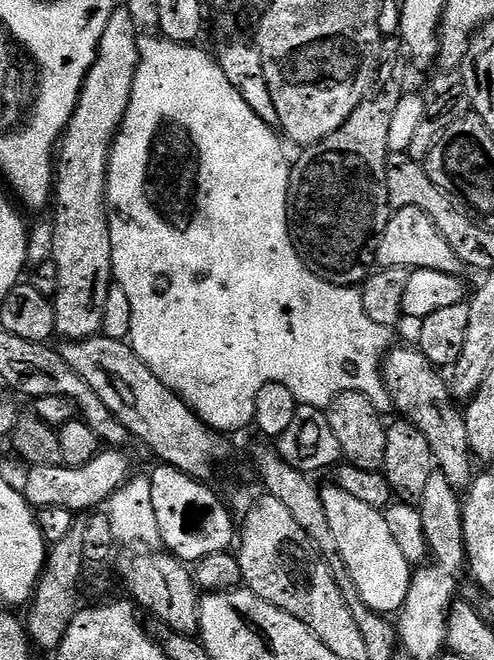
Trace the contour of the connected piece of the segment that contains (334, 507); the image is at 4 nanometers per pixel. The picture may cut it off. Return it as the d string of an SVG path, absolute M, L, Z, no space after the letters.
M329 486L328 489L325 487L320 498L322 506L326 508L326 519L330 521L334 542L360 600L372 612L399 613L400 607L404 605L404 596L408 592L408 581L412 578L413 569L406 554L398 550L398 542L394 542L390 535L390 526L386 526L383 511L366 506L366 502L358 502L358 498L335 486Z

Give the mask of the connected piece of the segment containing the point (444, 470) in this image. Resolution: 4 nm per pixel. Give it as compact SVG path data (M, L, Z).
M393 347L391 351L385 355L382 361L384 385L392 399L393 409L424 435L426 442L430 444L435 467L446 478L446 482L450 482L452 488L464 490L467 489L468 485L471 484L474 479L474 471L472 472L474 457L468 446L468 435L466 434L466 426L464 425L464 414L458 407L457 401L452 399L452 393L449 385L446 383L445 377L443 380L436 372L439 372L437 365L431 364L415 347Z

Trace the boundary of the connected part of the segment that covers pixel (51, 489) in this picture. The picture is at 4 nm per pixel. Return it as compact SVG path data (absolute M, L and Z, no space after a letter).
M105 447L86 466L66 468L63 464L34 464L27 470L22 483L24 497L33 509L62 506L73 514L86 514L101 507L133 475L127 451Z

